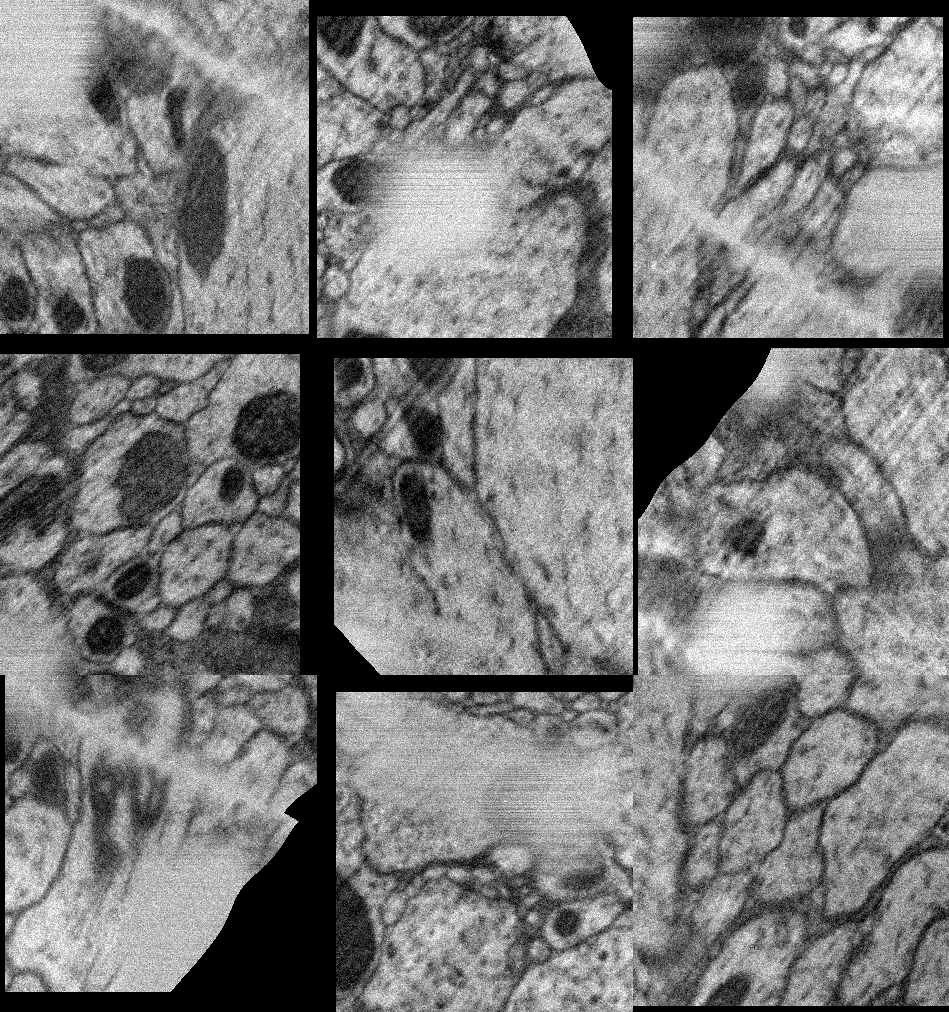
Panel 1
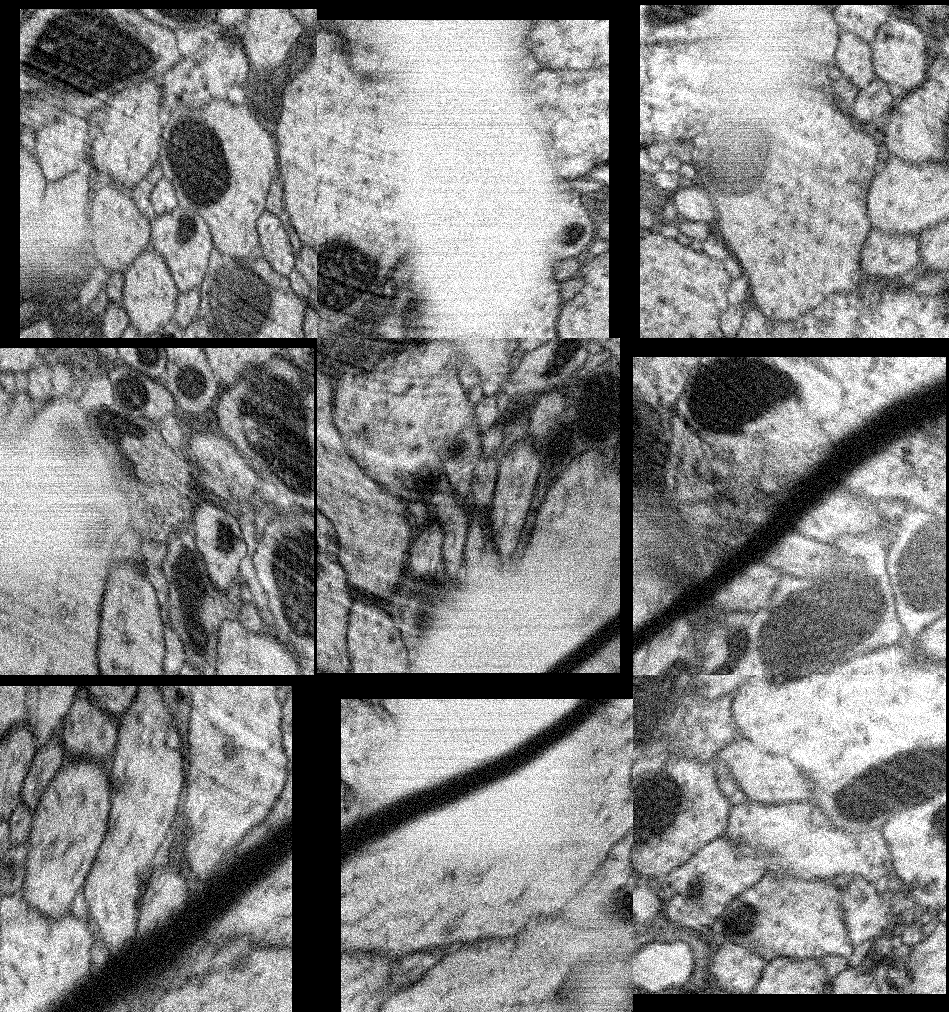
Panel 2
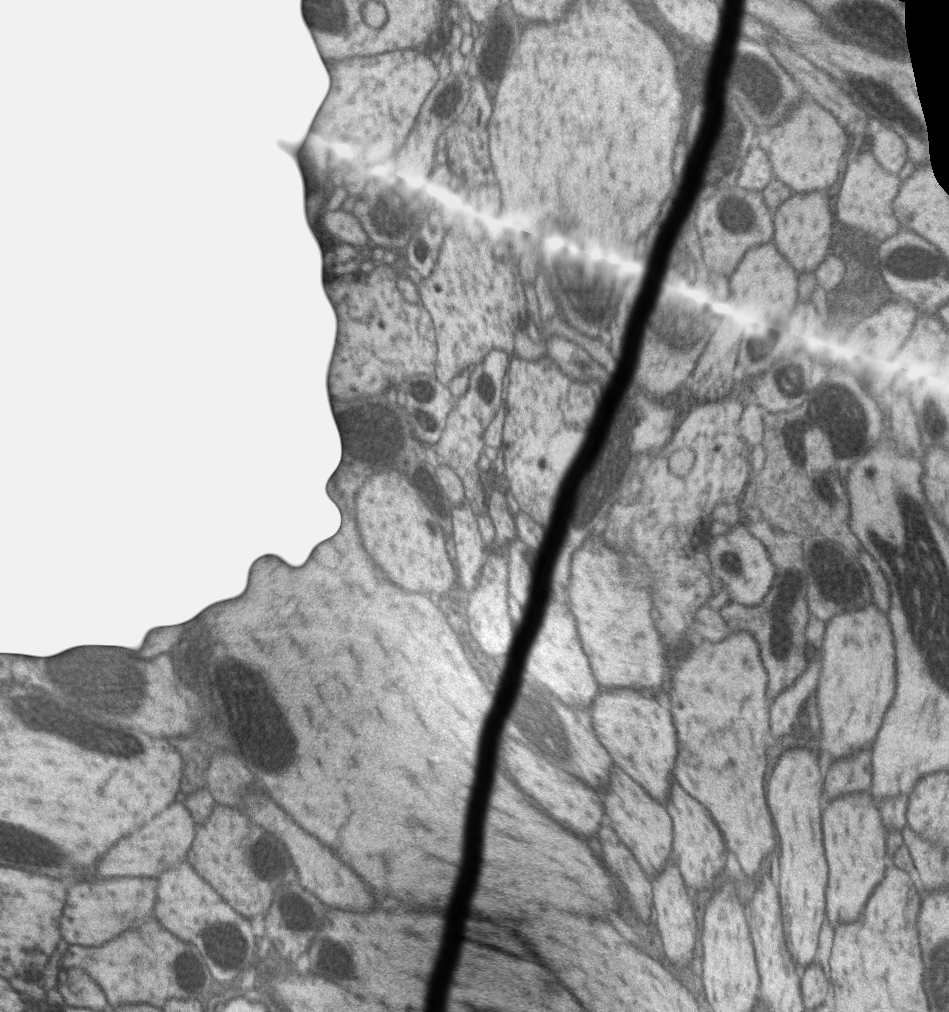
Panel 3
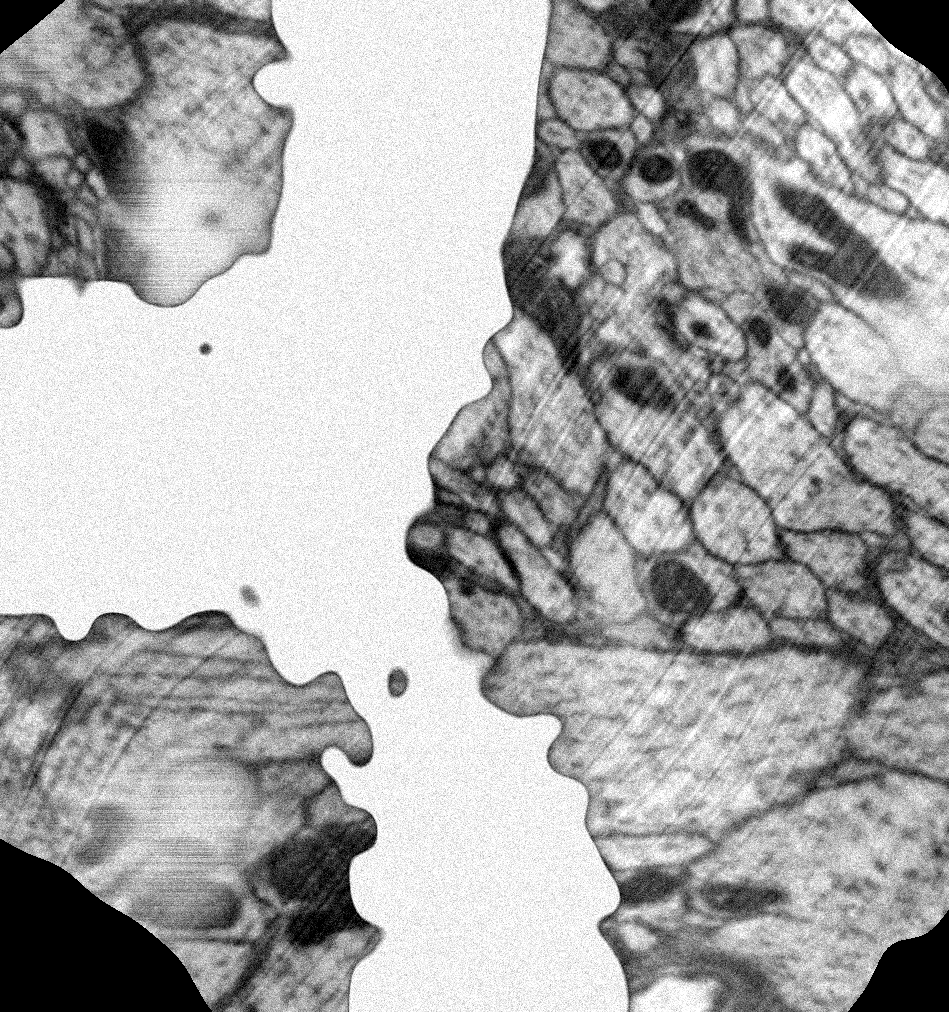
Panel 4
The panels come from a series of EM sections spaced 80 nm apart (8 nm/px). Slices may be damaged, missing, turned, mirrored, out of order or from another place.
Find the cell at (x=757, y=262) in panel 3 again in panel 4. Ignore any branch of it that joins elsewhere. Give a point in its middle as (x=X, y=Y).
(x=587, y=100)

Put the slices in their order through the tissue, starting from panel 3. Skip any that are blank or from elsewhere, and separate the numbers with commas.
3, 4, 1, 2

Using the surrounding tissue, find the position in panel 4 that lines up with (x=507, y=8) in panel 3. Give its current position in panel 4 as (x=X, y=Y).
(x=88, y=117)

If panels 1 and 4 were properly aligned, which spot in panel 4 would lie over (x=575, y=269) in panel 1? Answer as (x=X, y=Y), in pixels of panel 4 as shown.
(x=233, y=30)

